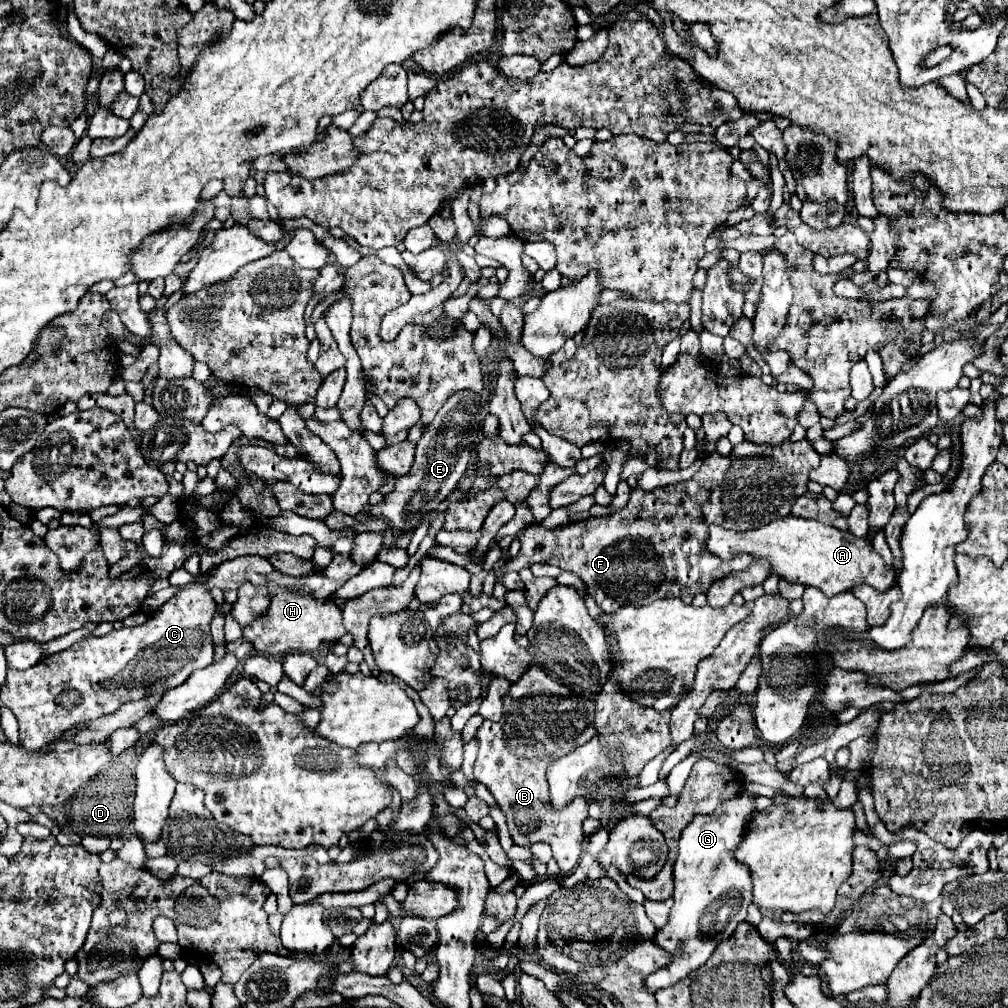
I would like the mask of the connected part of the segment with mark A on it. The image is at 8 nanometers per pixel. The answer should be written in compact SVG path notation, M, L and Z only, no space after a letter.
M799 516L777 518L757 530L725 530L713 526L705 540L705 546L711 554L721 560L731 560L735 554L745 552L755 560L769 560L771 570L793 584L819 588L825 596L835 596L845 590L851 590L857 584L867 584L879 592L885 592L895 582L897 568L887 566L879 554L873 552L869 540L857 538L851 532L821 524L817 520L805 520Z

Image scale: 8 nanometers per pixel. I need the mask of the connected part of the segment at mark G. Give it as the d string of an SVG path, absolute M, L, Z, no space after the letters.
M743 792L741 796L717 806L715 812L697 816L687 828L683 828L679 838L679 854L673 864L675 904L667 924L655 934L657 944L667 946L673 960L645 978L647 992L655 994L657 990L673 986L701 968L715 948L729 940L737 924L745 920L747 906L751 904L751 878L747 866L733 860L731 850L739 846L743 830L755 810L755 798Z

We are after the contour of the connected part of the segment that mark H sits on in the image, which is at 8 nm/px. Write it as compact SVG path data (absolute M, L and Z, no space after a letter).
M269 584L271 606L265 614L265 620L255 620L247 628L243 628L243 638L247 638L253 648L265 656L289 654L289 652L315 652L325 642L337 642L343 634L341 610L331 600L313 600L305 590L287 590Z

